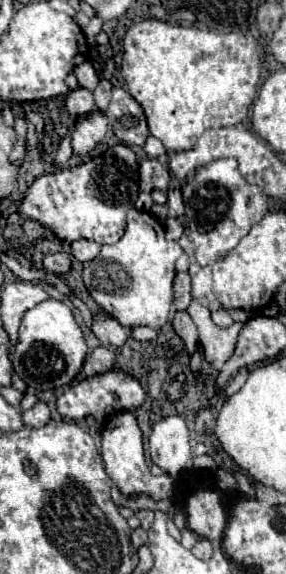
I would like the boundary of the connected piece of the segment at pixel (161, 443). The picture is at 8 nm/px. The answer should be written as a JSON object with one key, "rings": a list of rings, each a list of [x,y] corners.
{"rings":[[[179,415],[165,417],[153,425],[149,435],[149,455],[151,461],[173,479],[177,479],[181,471],[193,469],[189,429]]]}

